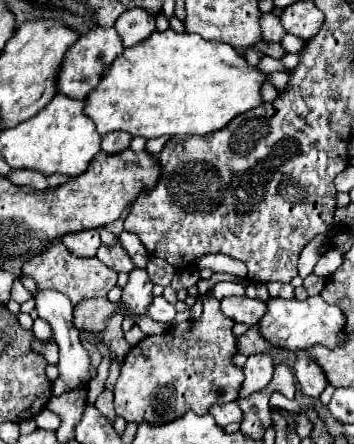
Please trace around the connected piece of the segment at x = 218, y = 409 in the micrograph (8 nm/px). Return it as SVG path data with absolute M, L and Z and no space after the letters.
M229 402L229 404L215 404L211 406L211 412L209 412L219 426L227 426L231 422L241 422L243 418L243 412L241 408L237 406L237 402Z

